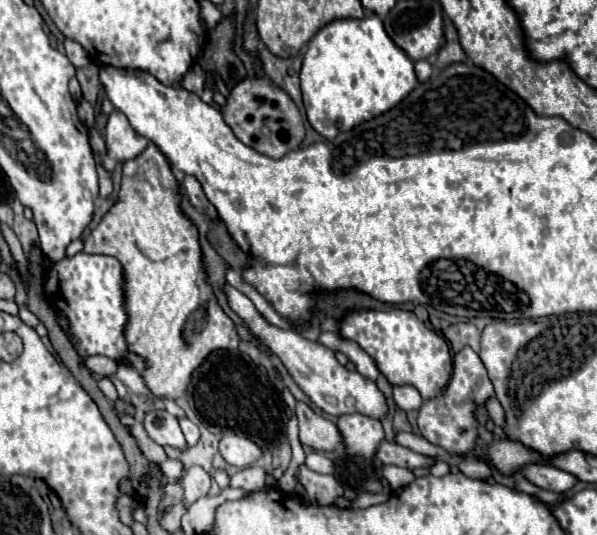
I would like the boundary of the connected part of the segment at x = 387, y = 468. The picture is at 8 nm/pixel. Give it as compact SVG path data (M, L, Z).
M381 465L379 471L381 471L381 477L389 481L393 491L409 485L415 479L411 469L403 469L403 467L397 467L397 465Z

